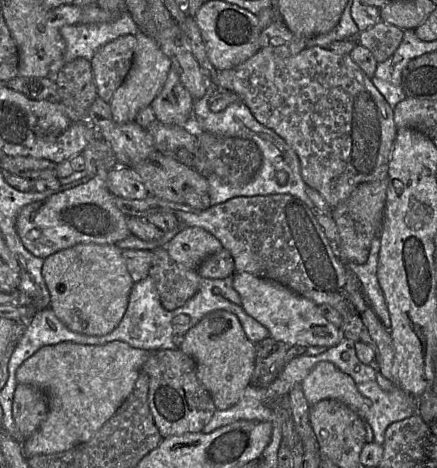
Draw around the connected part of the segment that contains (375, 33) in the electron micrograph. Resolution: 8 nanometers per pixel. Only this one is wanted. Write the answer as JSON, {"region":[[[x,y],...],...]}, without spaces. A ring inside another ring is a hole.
{"region":[[[384,21],[360,32],[358,43],[366,47],[373,54],[377,63],[390,58],[399,47],[404,30]]]}

